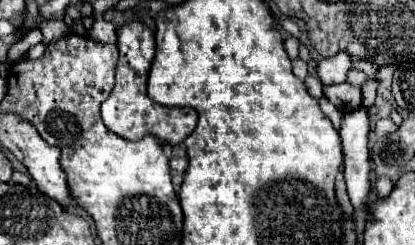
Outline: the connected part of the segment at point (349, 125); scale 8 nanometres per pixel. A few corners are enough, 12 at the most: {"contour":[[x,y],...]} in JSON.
{"contour":[[369,112],[343,114],[339,128],[347,194],[369,194]]}

